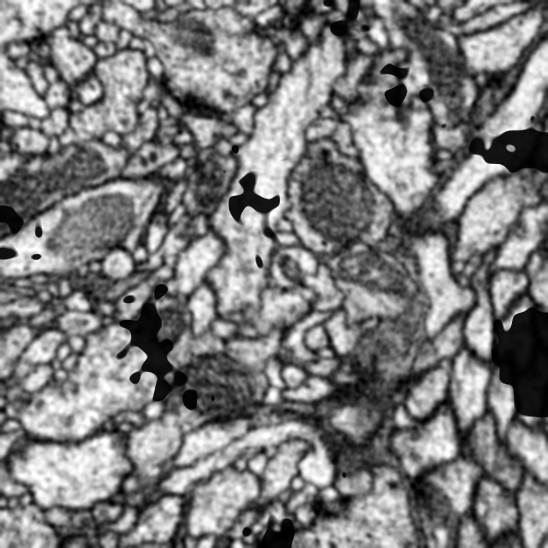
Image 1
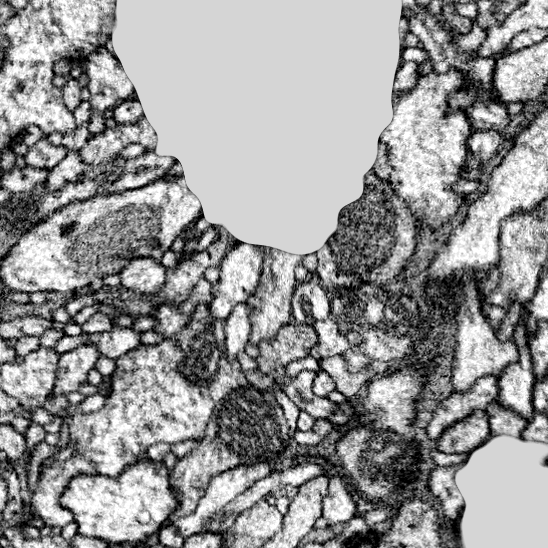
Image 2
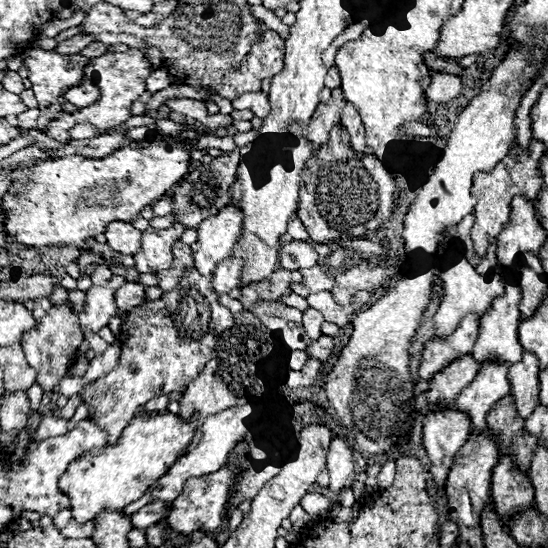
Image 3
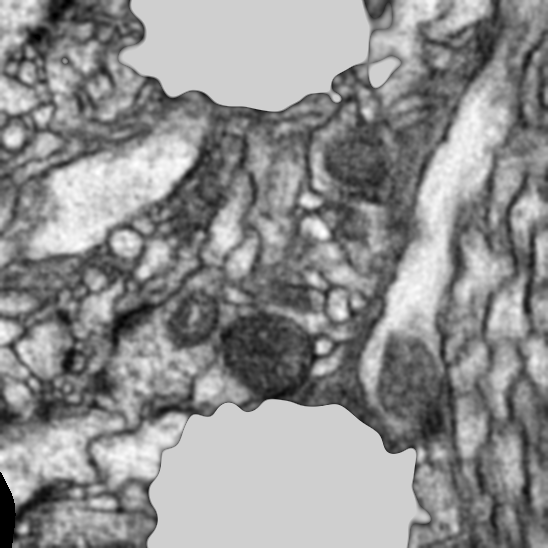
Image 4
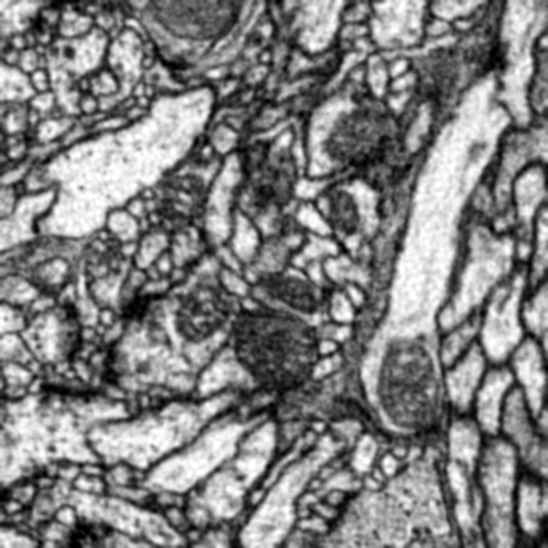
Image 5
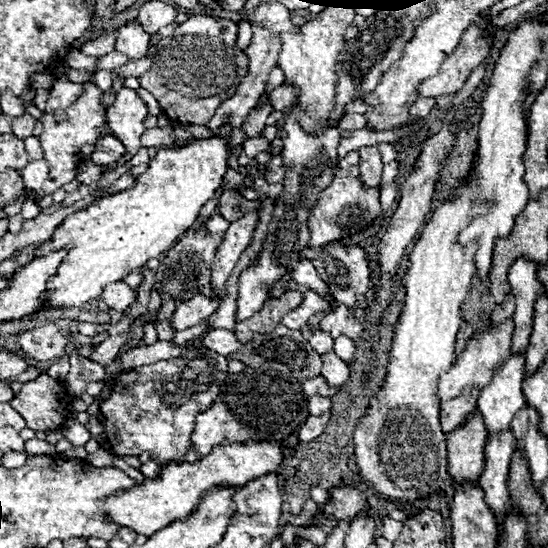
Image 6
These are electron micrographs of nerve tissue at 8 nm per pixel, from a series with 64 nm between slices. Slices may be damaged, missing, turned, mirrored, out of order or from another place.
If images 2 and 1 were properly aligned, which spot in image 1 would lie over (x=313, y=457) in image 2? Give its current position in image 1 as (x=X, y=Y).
(x=294, y=419)

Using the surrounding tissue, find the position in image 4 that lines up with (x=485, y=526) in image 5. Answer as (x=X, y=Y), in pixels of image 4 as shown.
(x=497, y=523)

